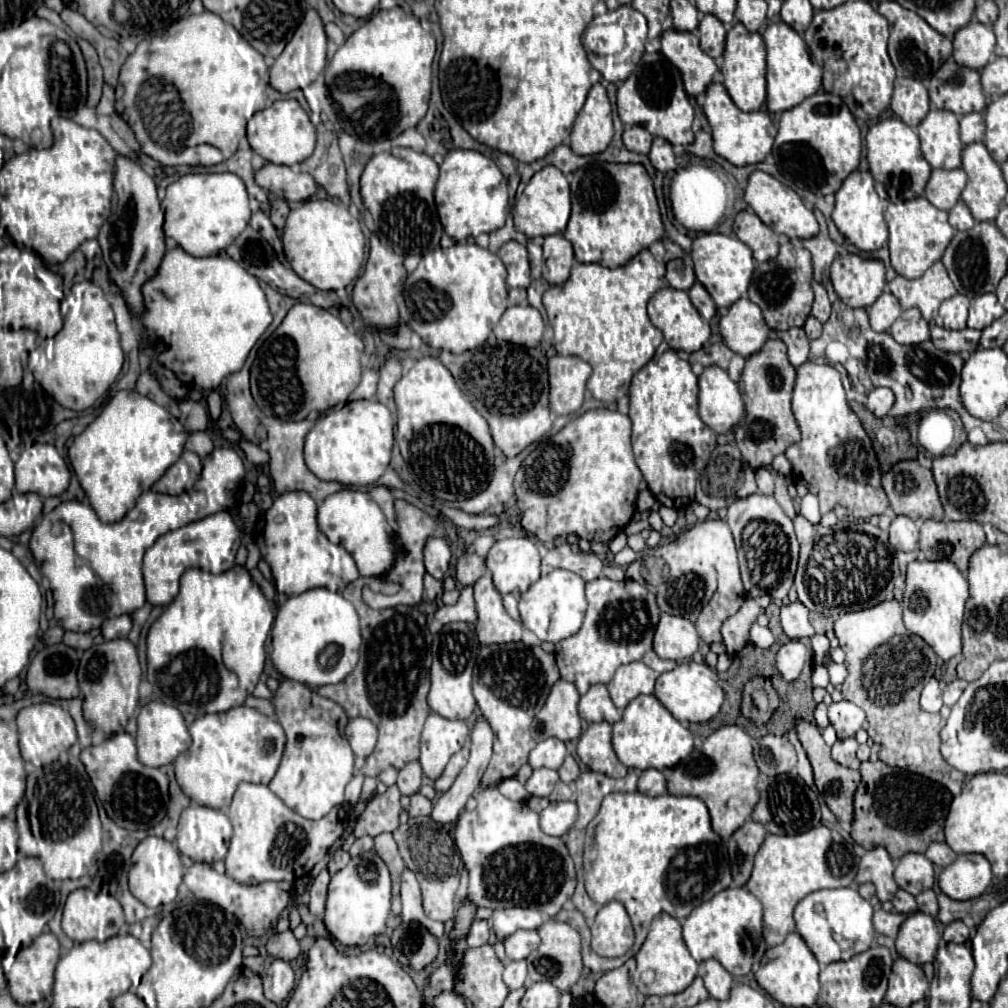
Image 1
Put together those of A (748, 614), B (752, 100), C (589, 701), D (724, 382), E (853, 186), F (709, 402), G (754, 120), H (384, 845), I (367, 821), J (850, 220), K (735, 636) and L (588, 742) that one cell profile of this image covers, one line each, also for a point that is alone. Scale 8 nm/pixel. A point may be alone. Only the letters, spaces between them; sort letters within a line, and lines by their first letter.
A K
B
C
D F
E J
G
H
I
L

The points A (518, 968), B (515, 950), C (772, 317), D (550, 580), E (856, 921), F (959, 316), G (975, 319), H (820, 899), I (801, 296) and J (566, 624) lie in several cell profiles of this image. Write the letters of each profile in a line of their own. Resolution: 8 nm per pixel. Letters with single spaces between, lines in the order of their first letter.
A
B
C I
D J
E H
F
G

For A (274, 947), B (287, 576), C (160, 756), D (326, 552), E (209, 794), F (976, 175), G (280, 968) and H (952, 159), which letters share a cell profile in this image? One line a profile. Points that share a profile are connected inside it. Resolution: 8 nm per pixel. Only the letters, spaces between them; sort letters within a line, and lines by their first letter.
A
B D
C
E
F
G
H

